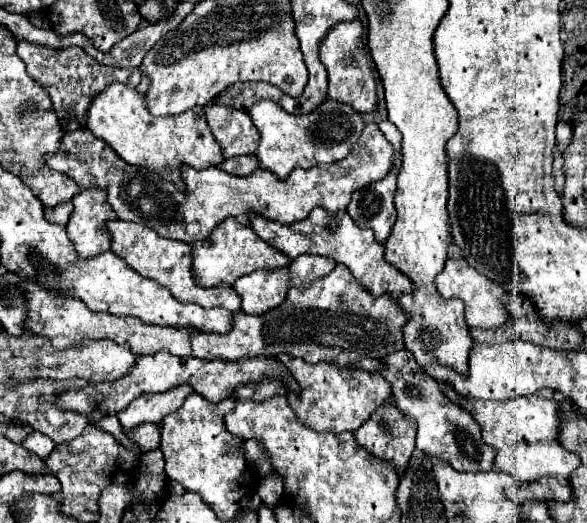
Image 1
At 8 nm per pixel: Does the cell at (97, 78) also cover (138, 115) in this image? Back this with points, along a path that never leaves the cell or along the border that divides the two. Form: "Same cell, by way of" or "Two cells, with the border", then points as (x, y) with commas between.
Two cells, with the border (86, 127), (87, 112), (96, 95), (105, 92), (116, 81), (135, 89)

